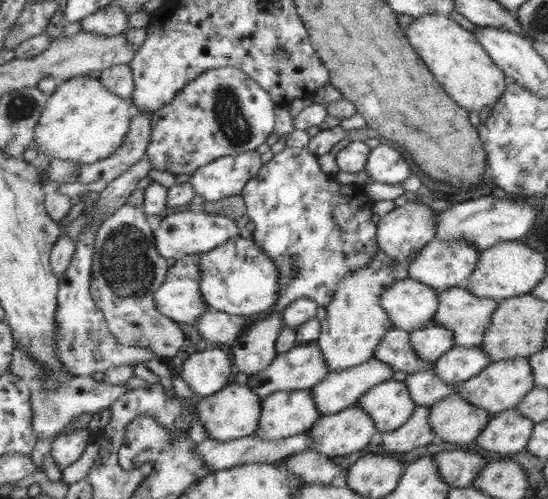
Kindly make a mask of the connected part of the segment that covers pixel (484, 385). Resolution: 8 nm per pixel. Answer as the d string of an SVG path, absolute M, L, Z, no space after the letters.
M527 357L520 359L508 359L490 363L478 375L459 382L456 394L465 402L496 415L498 412L514 408L524 395L532 389L532 370Z

